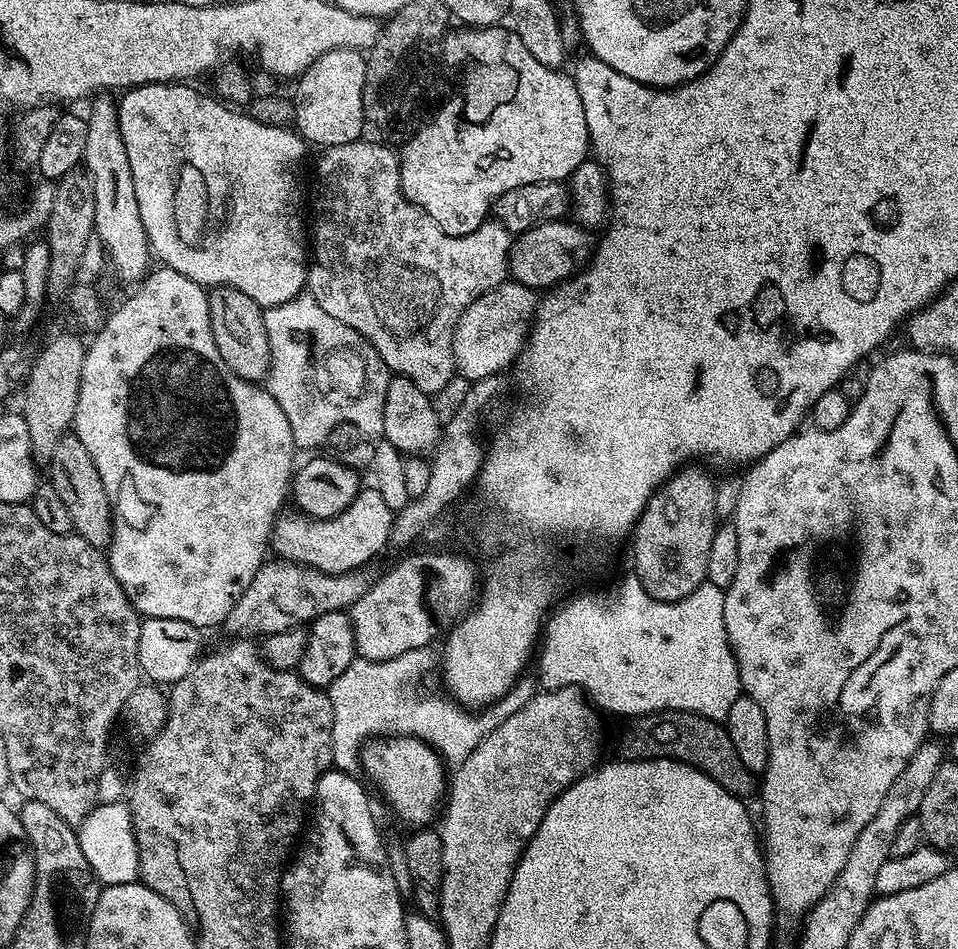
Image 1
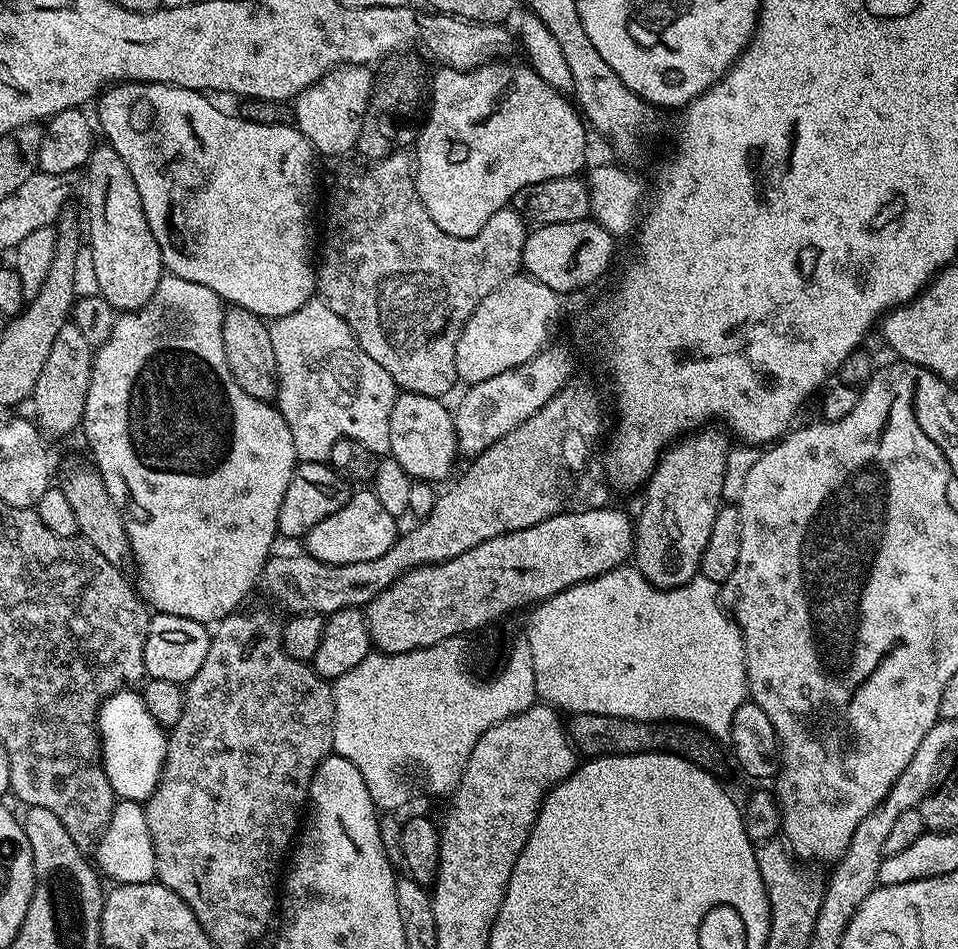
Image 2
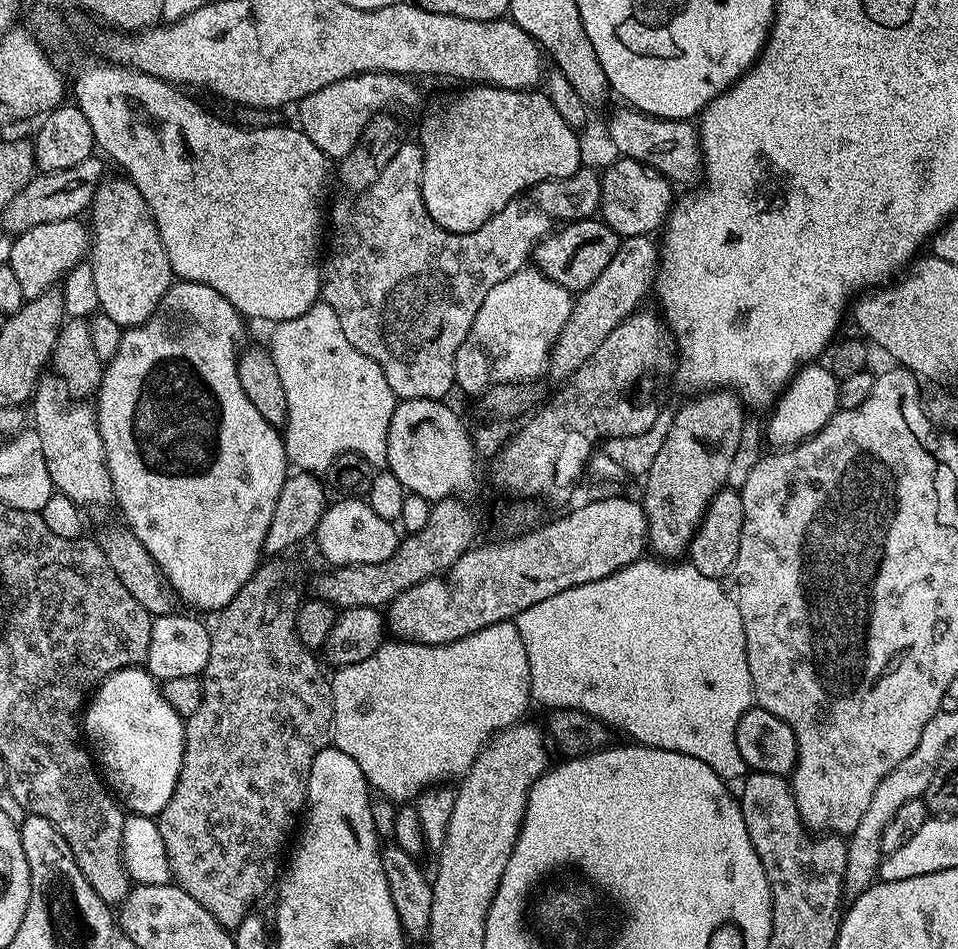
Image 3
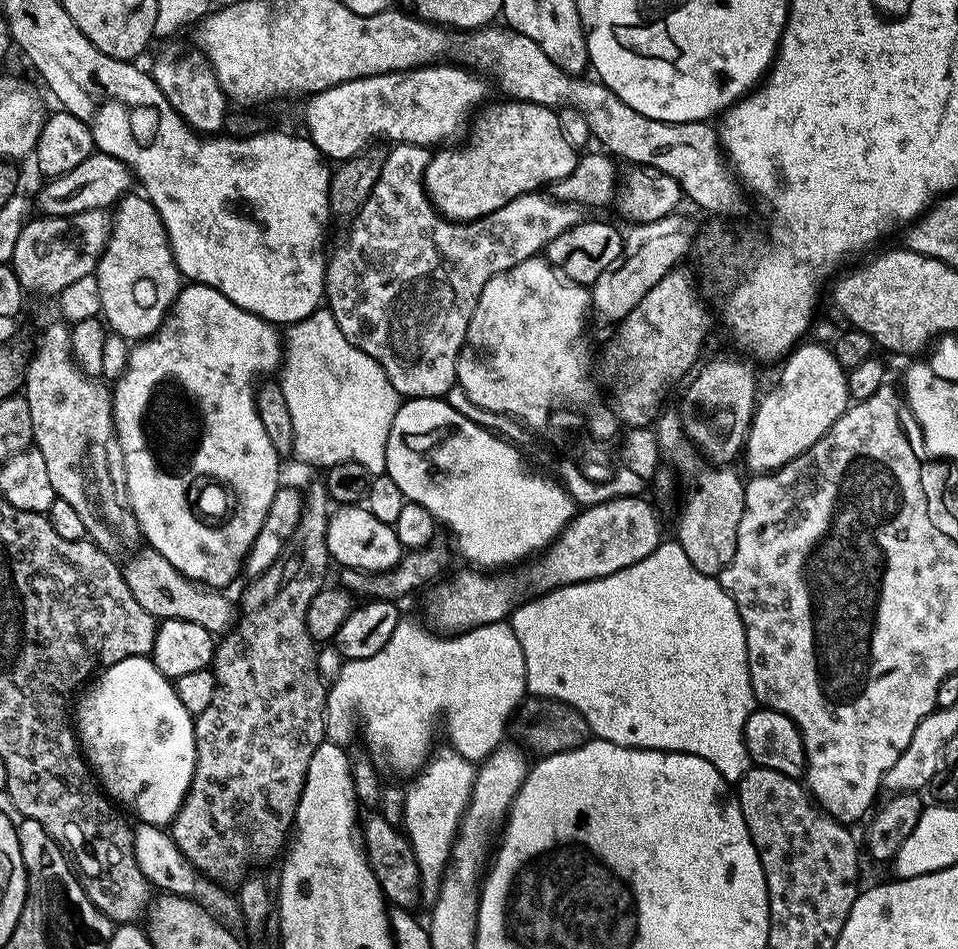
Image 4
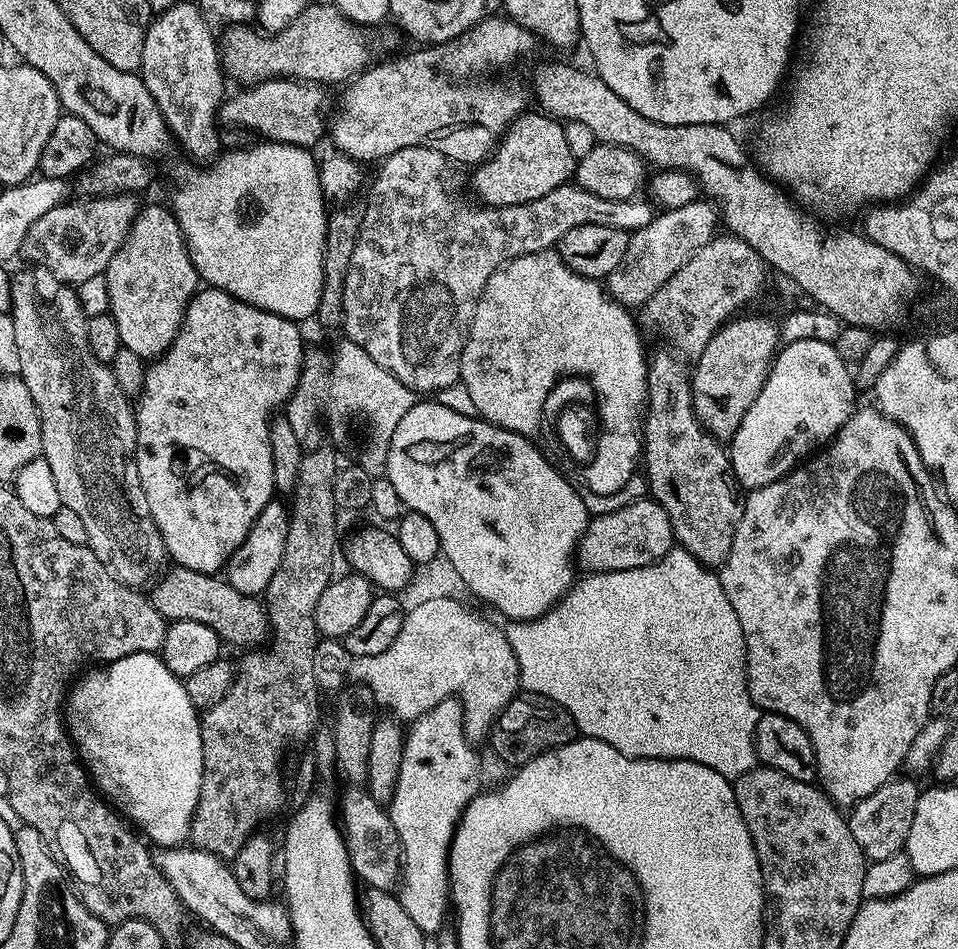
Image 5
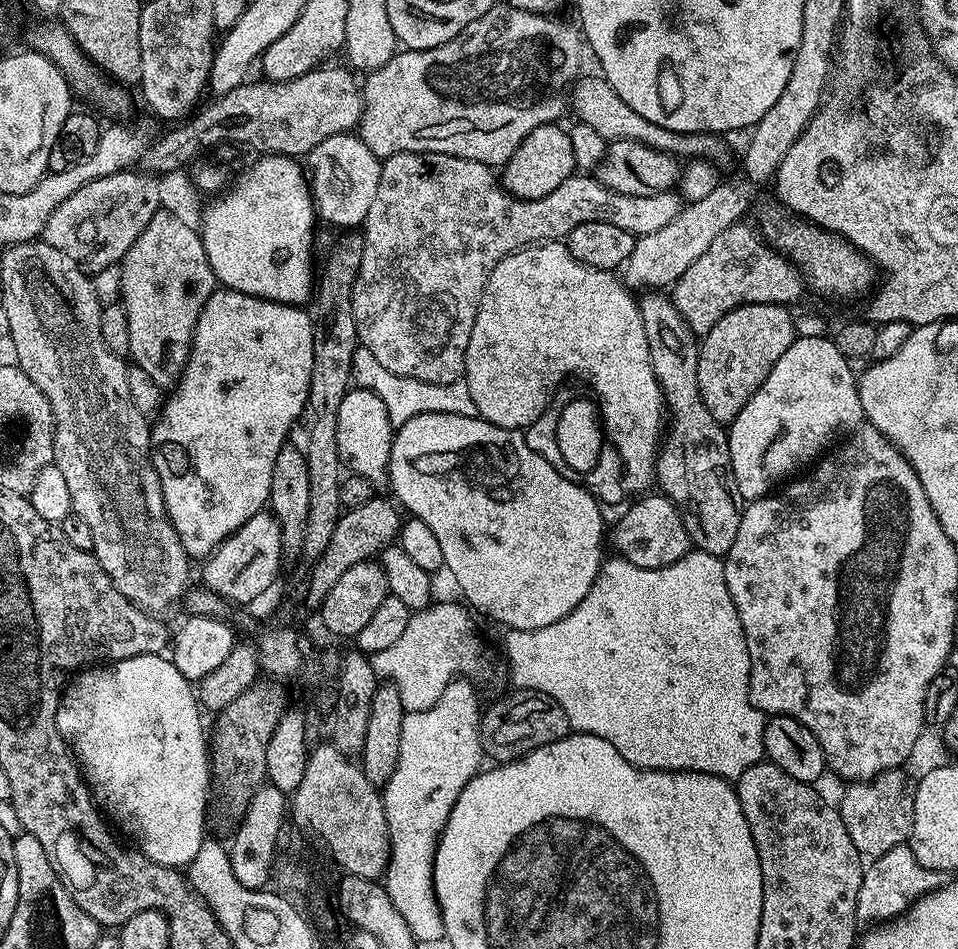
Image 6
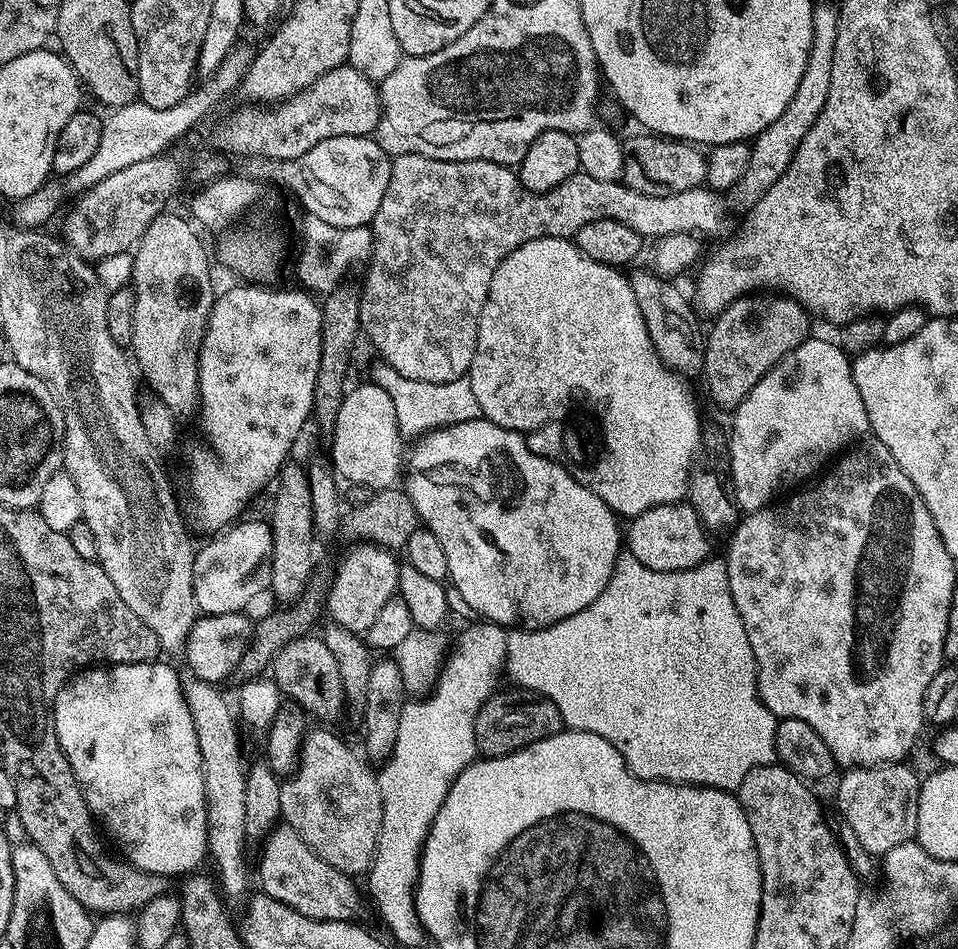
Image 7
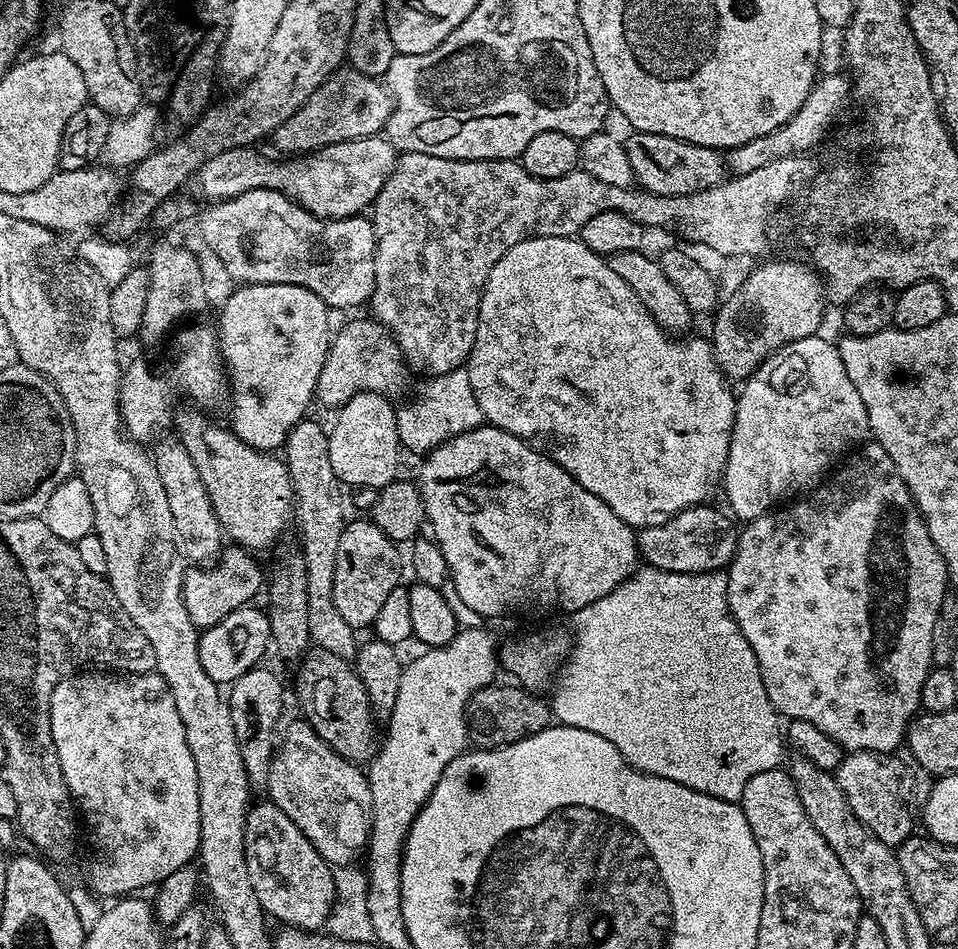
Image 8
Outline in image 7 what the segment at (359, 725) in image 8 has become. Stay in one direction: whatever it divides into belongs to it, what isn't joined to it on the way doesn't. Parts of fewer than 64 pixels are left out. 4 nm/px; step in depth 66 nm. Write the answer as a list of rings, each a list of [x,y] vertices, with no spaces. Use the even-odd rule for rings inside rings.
[[[309,634],[291,640],[272,660],[270,676],[280,687],[281,693],[289,701],[303,708],[309,717],[317,716],[320,720],[336,720],[343,714],[344,710],[346,711],[338,663],[326,648],[324,639],[319,635]]]

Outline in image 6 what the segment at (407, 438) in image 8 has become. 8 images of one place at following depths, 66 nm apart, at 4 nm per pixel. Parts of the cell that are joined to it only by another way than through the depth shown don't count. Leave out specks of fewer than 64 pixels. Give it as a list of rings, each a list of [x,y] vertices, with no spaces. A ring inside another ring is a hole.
[[[362,346],[357,347],[352,358],[352,379],[359,387],[372,391],[382,400],[389,415],[389,422],[393,426],[399,426],[410,422],[418,414],[462,414],[463,416],[476,415],[474,397],[470,394],[470,386],[463,378],[449,384],[431,384],[430,382],[418,382],[418,378],[406,378],[386,370],[370,350]]]

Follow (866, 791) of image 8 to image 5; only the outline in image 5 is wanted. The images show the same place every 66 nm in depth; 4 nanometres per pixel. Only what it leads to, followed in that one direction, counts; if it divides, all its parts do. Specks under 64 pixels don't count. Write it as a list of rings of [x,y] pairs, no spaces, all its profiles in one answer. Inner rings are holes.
[[[900,779],[887,780],[878,786],[878,790],[874,790],[874,794],[851,805],[847,813],[850,834],[854,834],[854,842],[858,842],[865,861],[876,861],[903,853],[906,838],[910,838],[910,825],[914,822],[914,810],[918,810],[922,788],[912,780]]]

